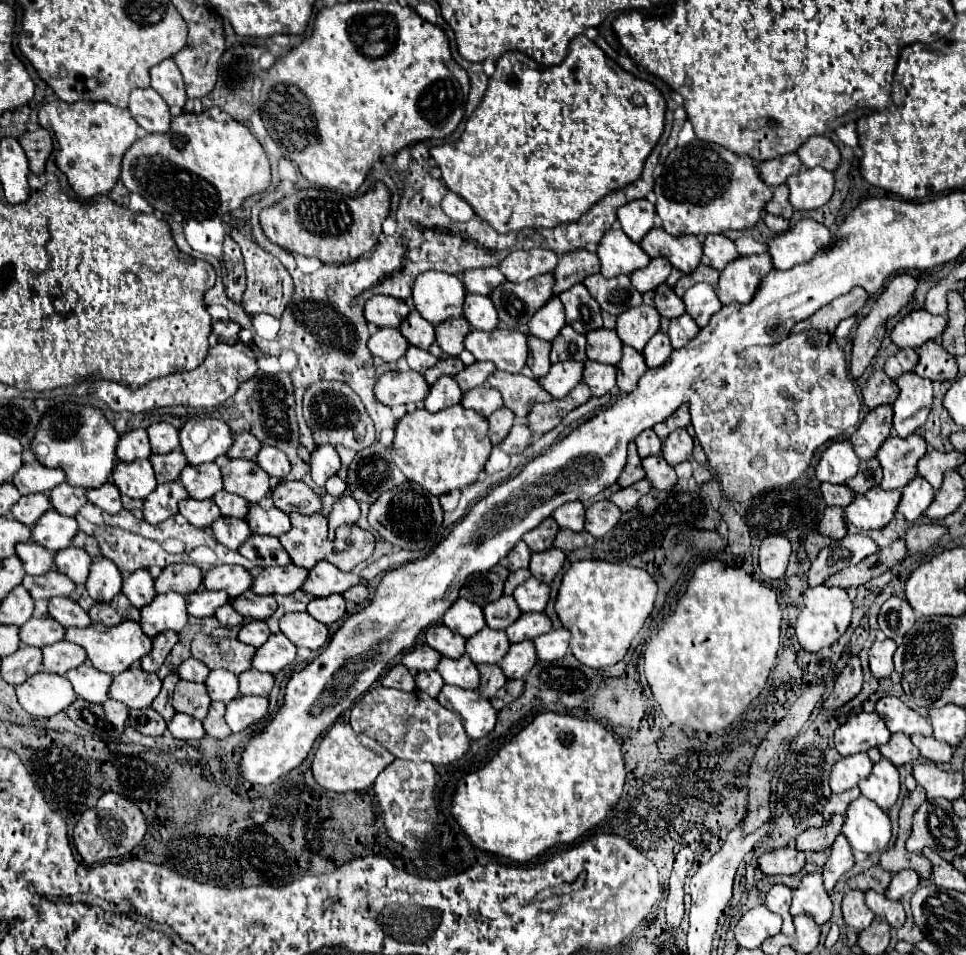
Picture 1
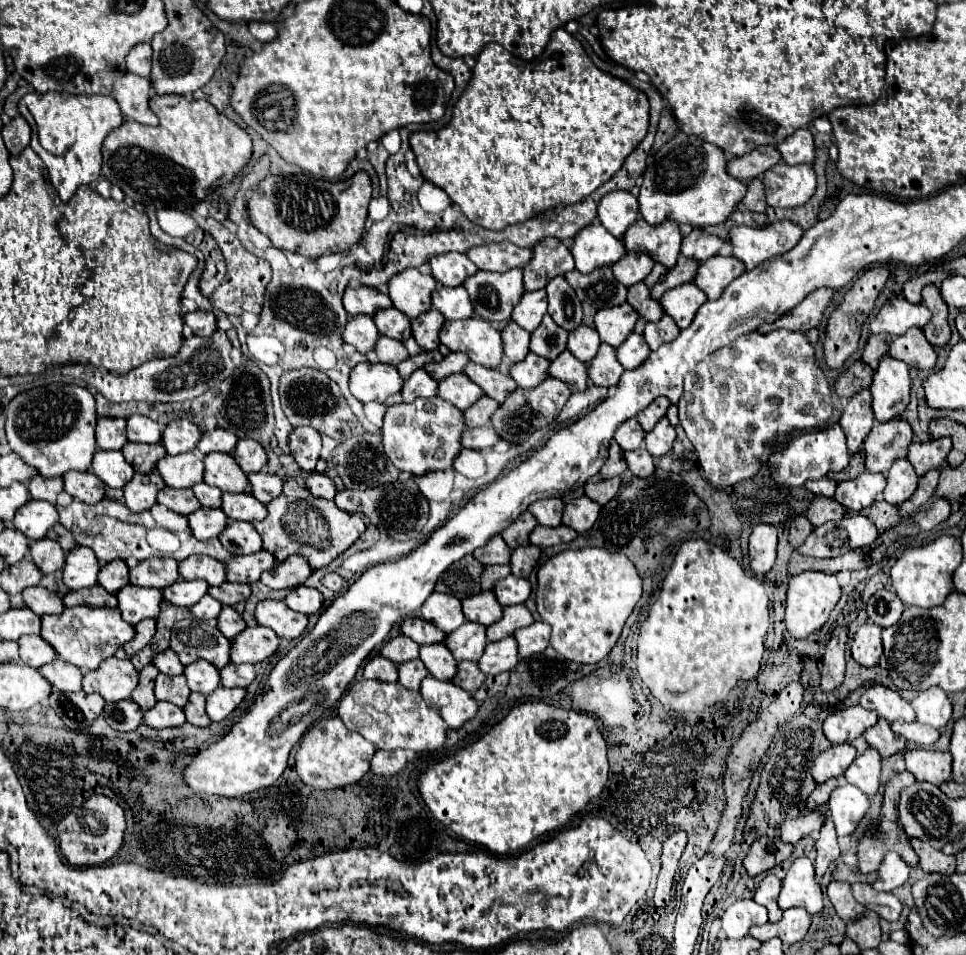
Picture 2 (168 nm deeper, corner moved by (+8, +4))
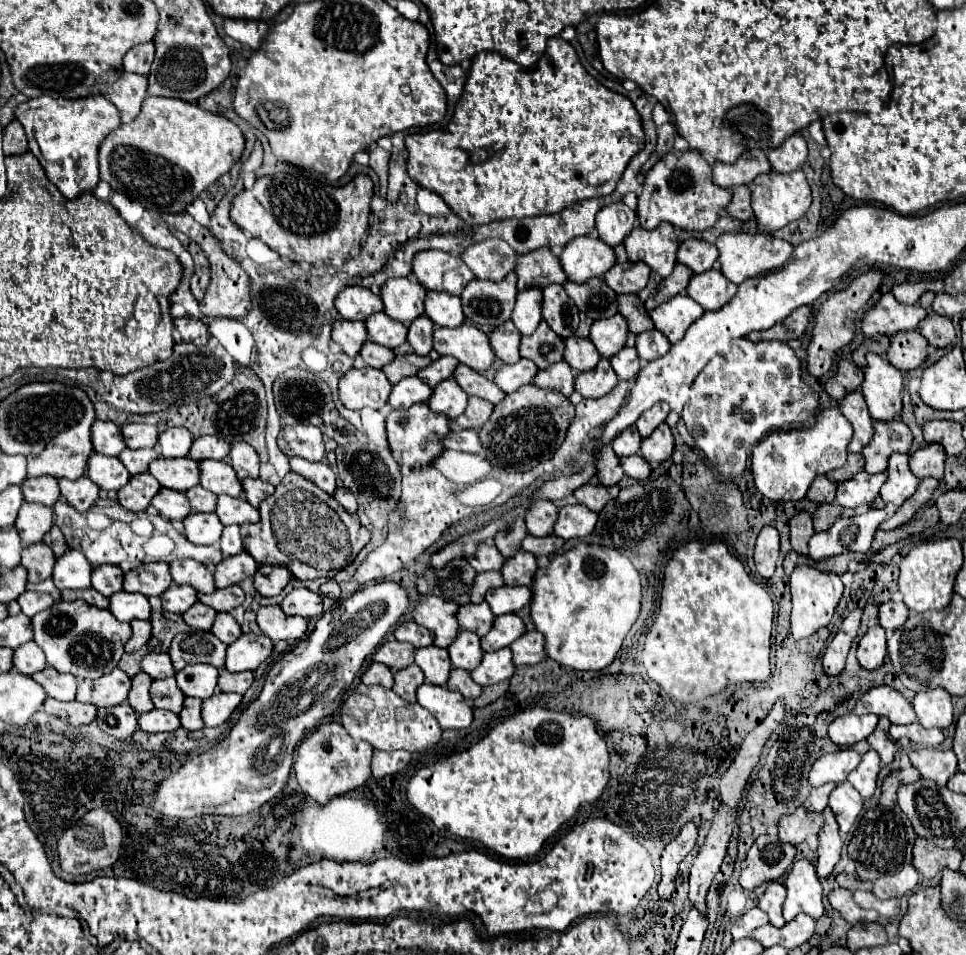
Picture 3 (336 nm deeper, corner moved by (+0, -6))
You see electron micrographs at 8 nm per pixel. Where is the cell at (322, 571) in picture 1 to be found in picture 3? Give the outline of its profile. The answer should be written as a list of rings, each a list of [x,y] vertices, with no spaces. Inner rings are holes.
[[[261,565],[253,579],[255,579],[255,589],[263,597],[275,597],[289,585],[293,575],[289,575],[289,571],[285,571],[285,567]]]

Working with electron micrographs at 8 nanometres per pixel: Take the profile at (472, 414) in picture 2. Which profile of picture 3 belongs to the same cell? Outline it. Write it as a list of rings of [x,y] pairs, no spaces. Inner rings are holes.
[[[469,397],[469,405],[465,409],[465,413],[461,417],[457,417],[457,425],[463,429],[475,429],[481,431],[483,423],[489,419],[489,415],[493,413],[493,403],[485,401],[485,399],[477,399],[477,397]]]

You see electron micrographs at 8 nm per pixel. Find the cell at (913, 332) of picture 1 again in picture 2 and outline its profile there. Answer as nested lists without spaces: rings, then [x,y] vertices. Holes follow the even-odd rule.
[[[891,297],[879,313],[869,321],[871,333],[889,333],[891,337],[905,335],[911,327],[921,327],[929,321],[929,309],[923,303],[909,303],[903,297]]]

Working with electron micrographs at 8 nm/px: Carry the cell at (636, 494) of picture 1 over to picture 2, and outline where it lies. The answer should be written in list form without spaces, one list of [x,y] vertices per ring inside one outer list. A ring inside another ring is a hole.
[[[619,477],[603,479],[603,481],[599,481],[599,483],[591,483],[591,481],[589,481],[589,483],[583,485],[587,497],[593,499],[593,501],[597,501],[599,505],[605,505],[609,499],[613,499],[613,497],[617,495],[619,487],[621,487],[621,479],[619,479]]]

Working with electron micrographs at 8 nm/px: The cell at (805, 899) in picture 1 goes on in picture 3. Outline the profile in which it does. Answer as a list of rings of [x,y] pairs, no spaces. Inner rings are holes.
[[[795,861],[785,879],[785,887],[787,899],[783,903],[783,917],[787,921],[795,919],[799,913],[807,913],[813,919],[819,919],[825,913],[823,887],[811,861]]]

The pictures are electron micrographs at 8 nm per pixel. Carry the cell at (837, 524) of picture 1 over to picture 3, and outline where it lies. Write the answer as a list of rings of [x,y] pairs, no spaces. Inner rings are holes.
[[[823,503],[815,509],[813,513],[813,529],[819,533],[819,531],[827,531],[839,517],[853,517],[855,511],[851,509],[845,509],[837,503]]]

